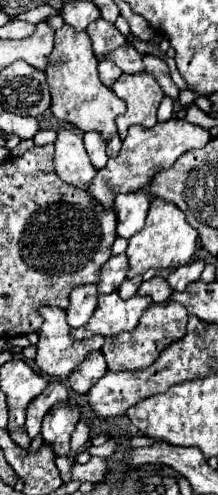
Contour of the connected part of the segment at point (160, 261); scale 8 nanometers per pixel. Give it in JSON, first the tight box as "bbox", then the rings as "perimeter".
{"bbox":[126,197,198,277],"perimeter":[[[158,197],[152,199],[150,211],[146,217],[146,225],[128,239],[128,249],[126,249],[126,255],[130,259],[128,277],[142,275],[150,267],[176,269],[180,265],[186,265],[196,251],[196,239],[198,239],[196,229],[192,229],[192,225],[188,225],[184,213],[180,213],[180,209],[176,209],[176,205],[166,203],[164,199],[158,199]]]}

